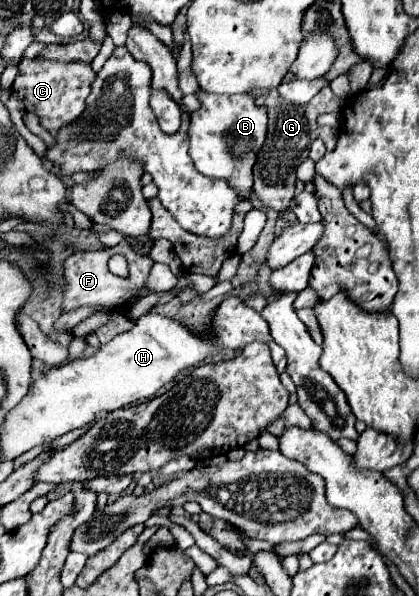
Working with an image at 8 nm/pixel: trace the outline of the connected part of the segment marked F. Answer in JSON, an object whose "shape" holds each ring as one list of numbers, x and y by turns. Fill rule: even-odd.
{"shape":[[118,243,112,249,89,250,88,253,76,253,72,257,68,257,64,261,64,277,68,283,66,293,64,293,64,311,72,311,82,305,108,305,108,307,112,307,114,303,122,301,124,295,134,293,144,287,152,265,154,265,154,261,150,257,142,257,142,255,134,253,134,249,128,243],[116,253,126,255,128,271,130,271,128,279,116,277,114,273,108,271,108,259]]}

